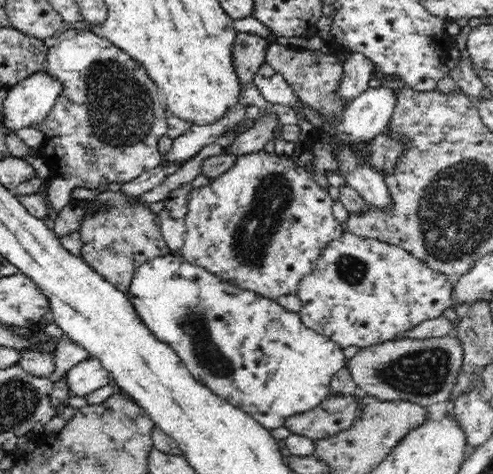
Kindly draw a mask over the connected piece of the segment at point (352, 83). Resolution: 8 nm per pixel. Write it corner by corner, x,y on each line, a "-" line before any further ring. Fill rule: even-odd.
346,51
346,59
342,62
342,70
344,76
341,80
340,94
342,94
344,98
349,99
349,101
366,92
368,90
368,82
370,82
373,77
379,75
376,67
374,67
374,63
366,58
366,55
354,51

